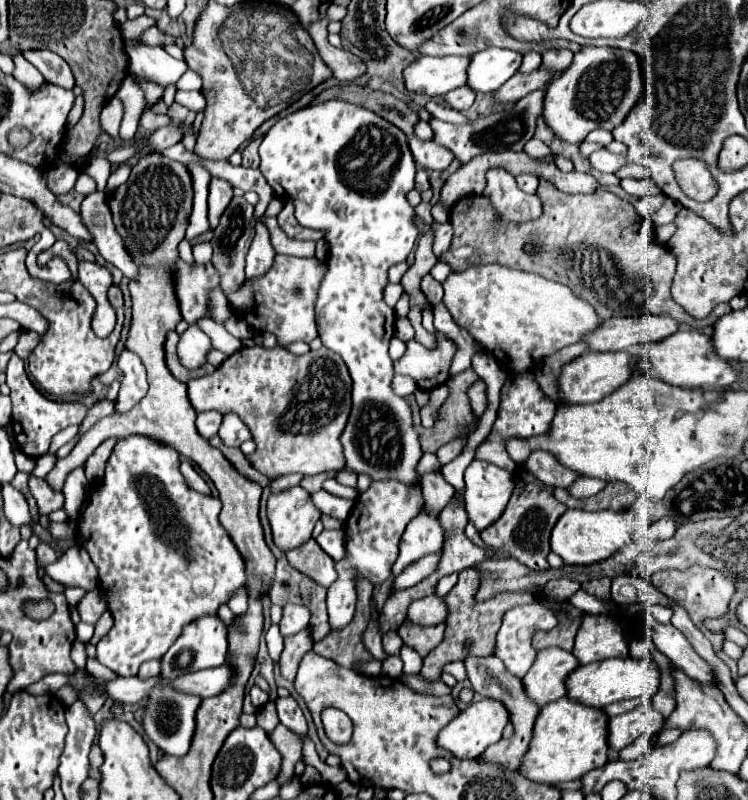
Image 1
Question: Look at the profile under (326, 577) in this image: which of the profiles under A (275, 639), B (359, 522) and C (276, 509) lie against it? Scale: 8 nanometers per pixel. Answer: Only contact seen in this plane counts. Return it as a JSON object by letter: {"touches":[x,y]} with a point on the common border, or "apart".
{"A":"apart","B":{"touches":[336,573]},"C":{"touches":[298,546]}}

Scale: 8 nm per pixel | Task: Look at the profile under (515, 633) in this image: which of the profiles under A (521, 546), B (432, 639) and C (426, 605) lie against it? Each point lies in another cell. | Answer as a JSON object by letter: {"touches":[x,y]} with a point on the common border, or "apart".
{"A":"apart","B":"apart","C":"apart"}

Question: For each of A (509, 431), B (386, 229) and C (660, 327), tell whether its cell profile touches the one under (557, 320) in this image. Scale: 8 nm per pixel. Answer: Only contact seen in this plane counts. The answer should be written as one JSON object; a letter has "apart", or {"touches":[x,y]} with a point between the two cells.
{"A":{"touches":[519,373]},"B":"apart","C":{"touches":[594,330]}}

